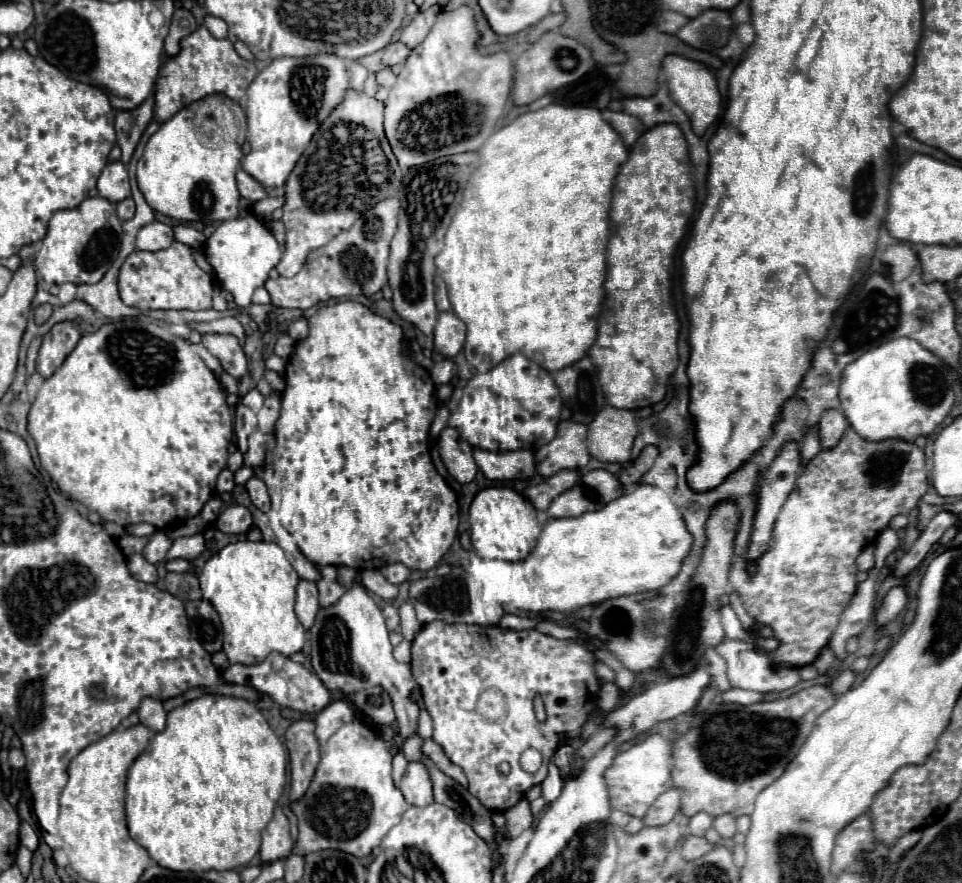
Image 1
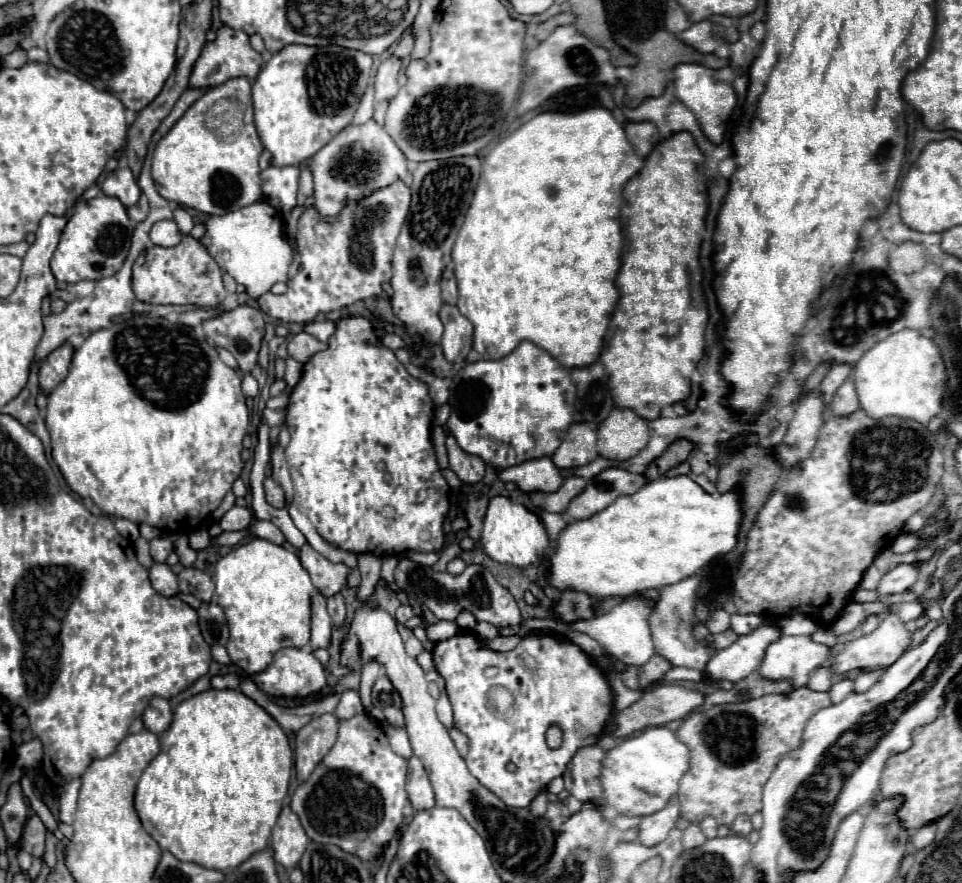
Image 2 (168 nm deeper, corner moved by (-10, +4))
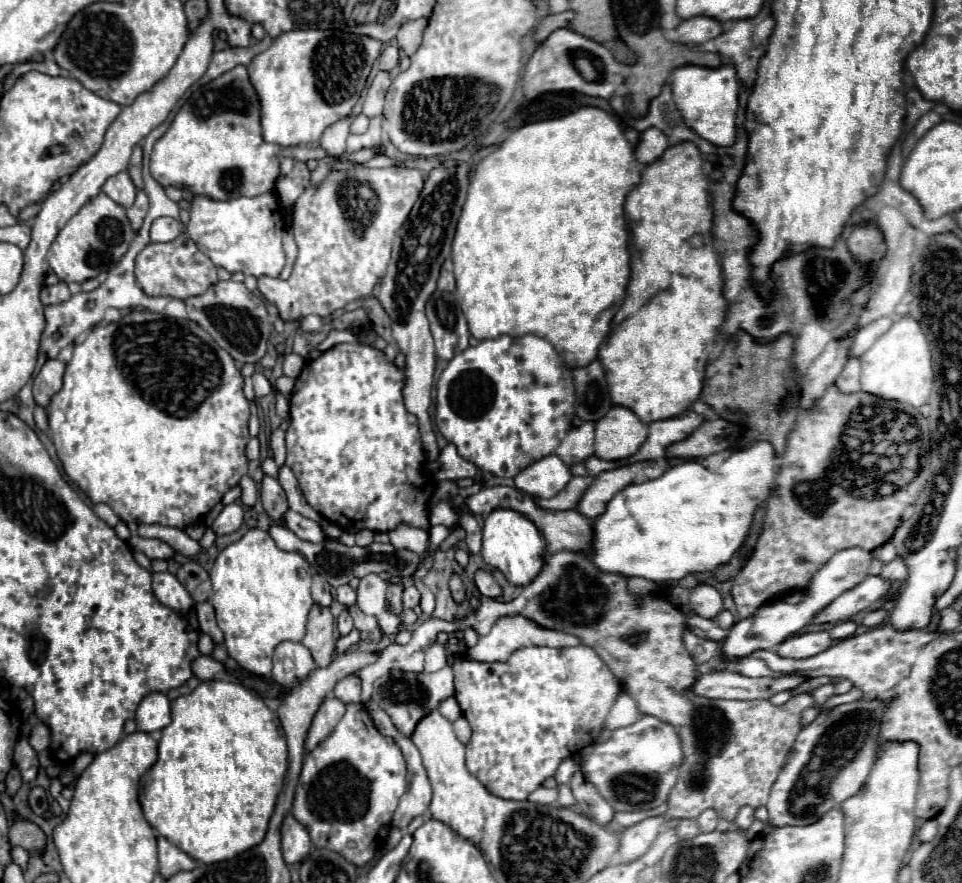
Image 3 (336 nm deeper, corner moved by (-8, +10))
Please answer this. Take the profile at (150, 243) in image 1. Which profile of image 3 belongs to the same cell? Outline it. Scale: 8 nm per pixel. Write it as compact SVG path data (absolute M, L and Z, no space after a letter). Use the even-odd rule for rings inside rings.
M157 218L151 226L151 242L169 242L181 234L181 226L175 218Z

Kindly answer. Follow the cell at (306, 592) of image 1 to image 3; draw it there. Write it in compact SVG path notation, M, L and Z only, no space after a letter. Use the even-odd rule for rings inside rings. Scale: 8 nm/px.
M317 604L311 608L303 646L311 650L313 660L319 668L331 664L335 652L335 618L329 608L321 608Z

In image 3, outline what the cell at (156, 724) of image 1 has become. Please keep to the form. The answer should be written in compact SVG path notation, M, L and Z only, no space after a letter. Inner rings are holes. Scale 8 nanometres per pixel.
M151 692L141 700L137 714L135 714L135 724L139 732L155 732L163 730L171 720L169 712L169 700L161 692Z

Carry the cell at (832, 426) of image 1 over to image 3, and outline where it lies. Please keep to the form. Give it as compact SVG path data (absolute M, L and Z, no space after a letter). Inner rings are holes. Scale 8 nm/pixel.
M849 358L849 362L845 364L841 376L837 378L837 386L841 392L845 394L851 394L851 392L859 392L861 386L859 386L859 372L861 372L861 364L859 364L859 358Z

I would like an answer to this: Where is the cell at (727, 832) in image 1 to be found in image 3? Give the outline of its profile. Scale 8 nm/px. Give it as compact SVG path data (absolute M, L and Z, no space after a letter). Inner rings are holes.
M743 806L741 810L739 810L739 814L737 814L737 818L735 818L735 824L741 828L741 830L747 830L749 826L751 826L751 822L753 822L753 808L751 806Z

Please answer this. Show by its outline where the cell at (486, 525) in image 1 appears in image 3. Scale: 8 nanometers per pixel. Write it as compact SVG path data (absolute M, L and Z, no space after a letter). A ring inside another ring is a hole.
M493 510L485 518L483 526L483 560L503 572L503 576L513 586L527 586L543 568L545 558L545 540L535 528L535 524L515 510Z

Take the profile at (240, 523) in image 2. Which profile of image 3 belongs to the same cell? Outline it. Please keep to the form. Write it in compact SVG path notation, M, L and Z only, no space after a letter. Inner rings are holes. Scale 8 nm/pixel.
M229 504L223 508L223 512L215 518L215 522L211 524L211 530L217 536L223 534L231 534L235 532L239 526L243 524L243 508L239 504Z

